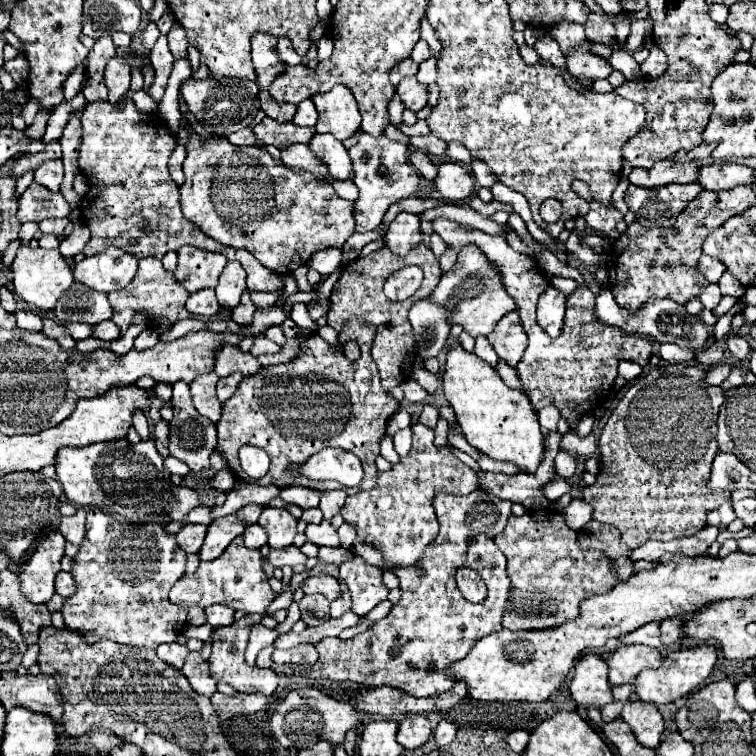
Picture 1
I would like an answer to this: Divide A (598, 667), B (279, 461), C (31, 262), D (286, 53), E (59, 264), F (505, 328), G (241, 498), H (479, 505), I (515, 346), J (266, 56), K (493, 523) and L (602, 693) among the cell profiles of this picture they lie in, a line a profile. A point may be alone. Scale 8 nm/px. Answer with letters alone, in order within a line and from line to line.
A L
B
C E
D
F I
G
H K
J

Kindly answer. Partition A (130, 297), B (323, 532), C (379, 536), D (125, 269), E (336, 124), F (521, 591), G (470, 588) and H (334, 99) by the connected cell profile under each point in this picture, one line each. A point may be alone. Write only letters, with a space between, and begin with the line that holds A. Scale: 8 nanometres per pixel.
A
B
C
D
E H
F
G

